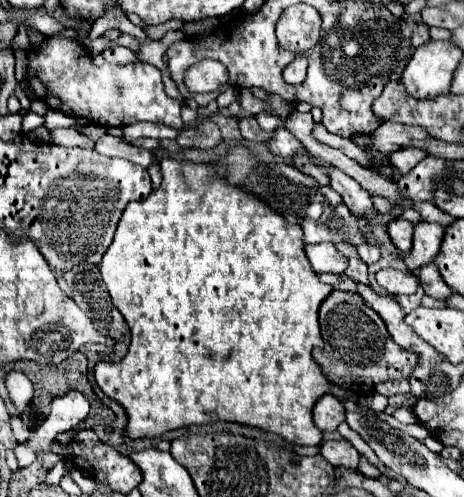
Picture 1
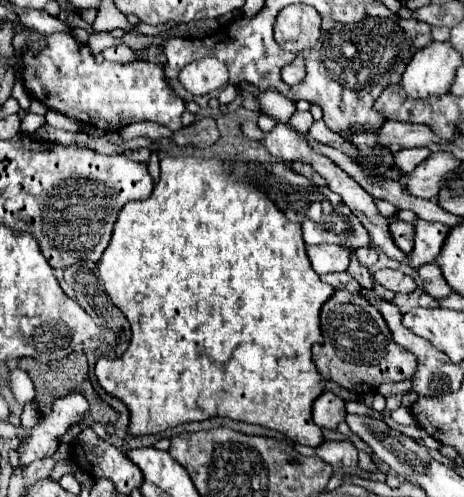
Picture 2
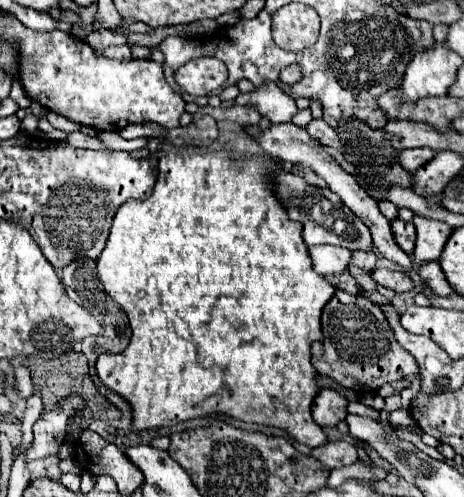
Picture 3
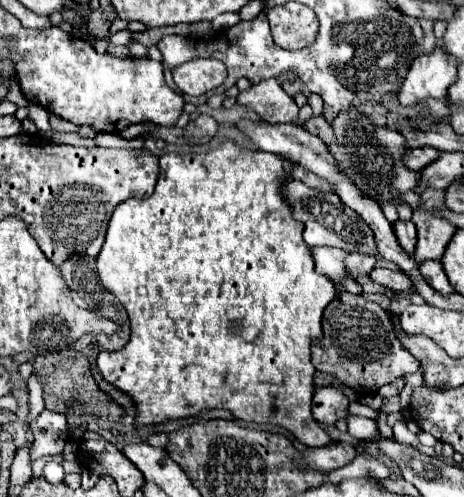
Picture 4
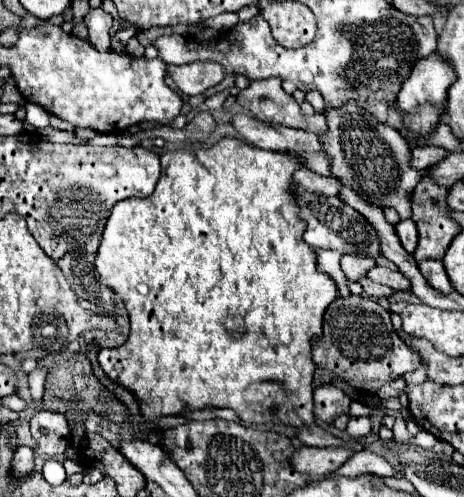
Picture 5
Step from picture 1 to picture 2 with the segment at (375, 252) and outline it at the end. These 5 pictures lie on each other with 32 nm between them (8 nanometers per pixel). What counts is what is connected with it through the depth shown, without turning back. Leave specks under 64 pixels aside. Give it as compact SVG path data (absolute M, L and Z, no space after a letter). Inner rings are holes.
M372 246L372 248L358 248L358 250L354 250L354 254L356 254L358 262L360 262L362 266L366 266L366 268L374 266L376 260L378 260L378 254L376 254L376 248L374 248L374 246Z

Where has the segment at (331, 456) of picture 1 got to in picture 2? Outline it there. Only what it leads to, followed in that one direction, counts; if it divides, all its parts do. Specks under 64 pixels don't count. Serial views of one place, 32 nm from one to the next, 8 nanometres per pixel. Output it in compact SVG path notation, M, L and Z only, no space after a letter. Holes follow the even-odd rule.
M342 440L342 442L324 442L316 448L316 456L330 464L334 470L342 466L356 466L358 464L358 450L354 448L352 442Z

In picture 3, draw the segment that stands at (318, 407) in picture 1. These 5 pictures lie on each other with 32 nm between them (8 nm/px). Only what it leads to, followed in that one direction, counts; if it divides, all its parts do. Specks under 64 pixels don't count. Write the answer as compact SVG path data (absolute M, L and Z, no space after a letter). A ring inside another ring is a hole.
M322 388L312 404L312 416L320 426L336 426L340 420L348 416L348 400L332 390L332 388Z

